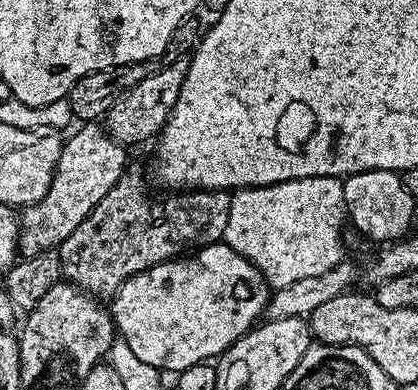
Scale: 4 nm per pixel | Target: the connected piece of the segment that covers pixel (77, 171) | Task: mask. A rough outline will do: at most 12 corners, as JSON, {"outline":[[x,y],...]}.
{"outline":[[95,122],[63,145],[45,198],[18,213],[20,253],[58,249],[129,167]]}

